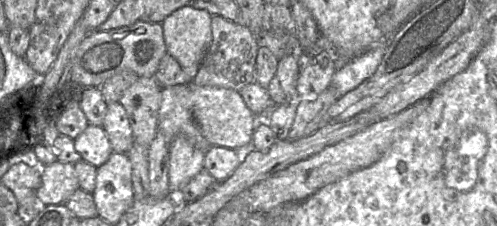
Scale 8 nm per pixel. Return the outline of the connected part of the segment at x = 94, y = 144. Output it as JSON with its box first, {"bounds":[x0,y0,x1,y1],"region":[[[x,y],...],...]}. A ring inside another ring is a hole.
{"bounds":[74,124,113,167],"region":[[[89,124],[87,128],[74,139],[75,150],[81,155],[82,161],[95,167],[100,167],[110,158],[113,149],[102,126]]]}

